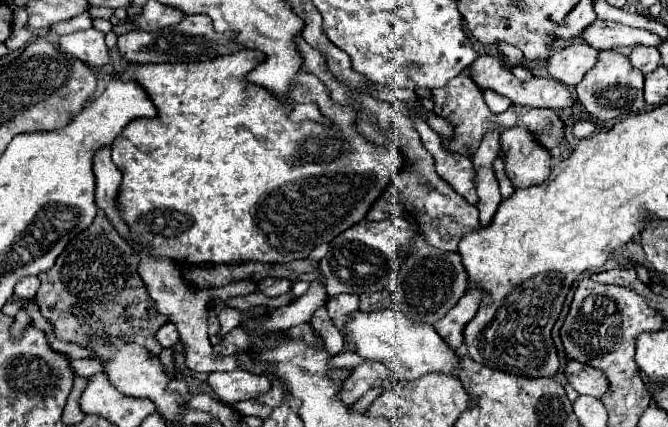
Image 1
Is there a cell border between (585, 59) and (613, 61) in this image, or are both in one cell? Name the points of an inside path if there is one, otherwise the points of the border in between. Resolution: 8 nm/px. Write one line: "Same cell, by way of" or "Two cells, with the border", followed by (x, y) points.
Two cells, with the border (573, 89), (584, 79), (584, 76), (586, 76), (586, 74), (597, 64), (599, 51)

